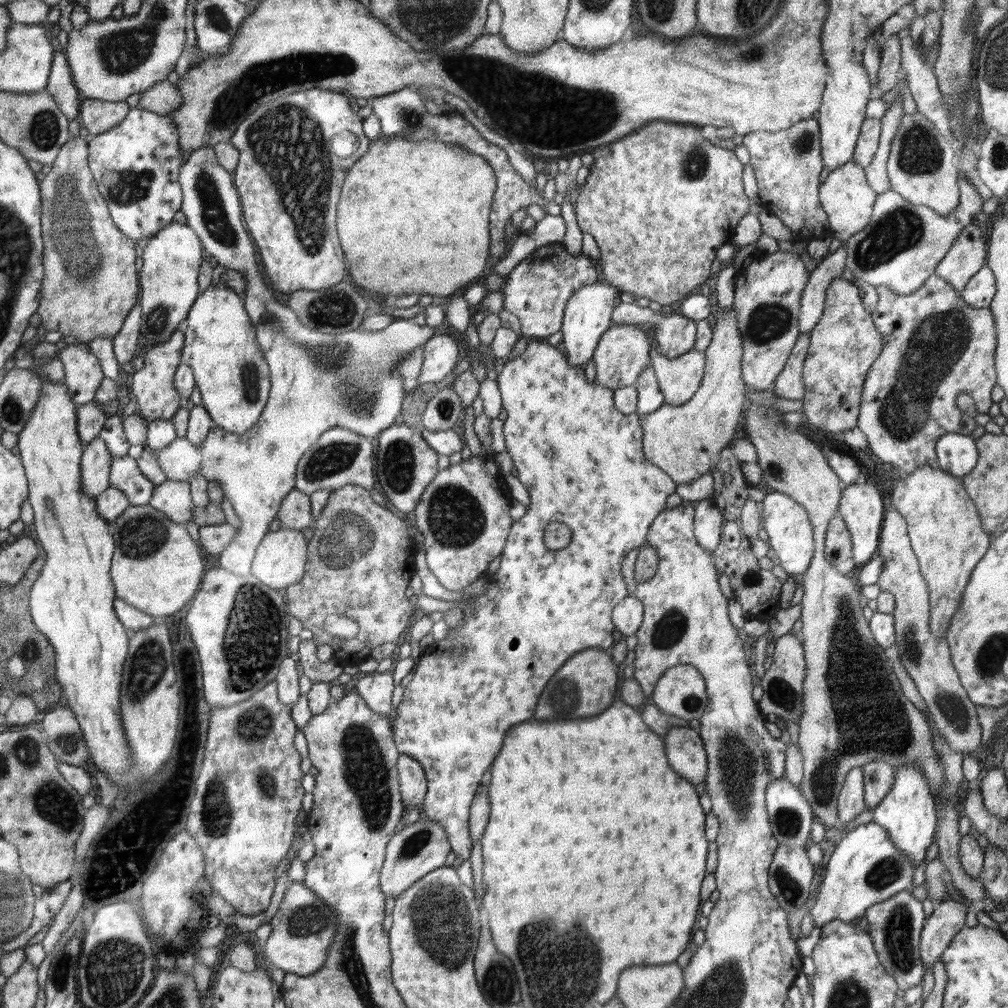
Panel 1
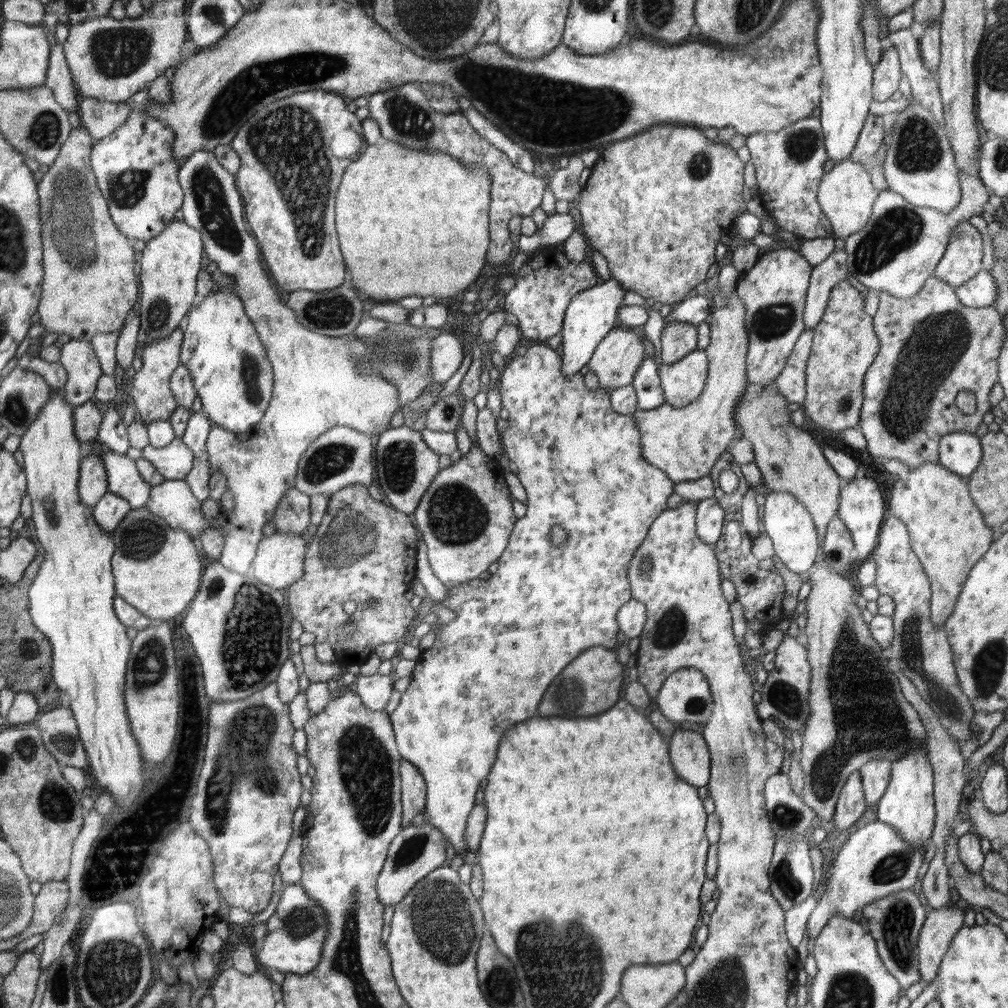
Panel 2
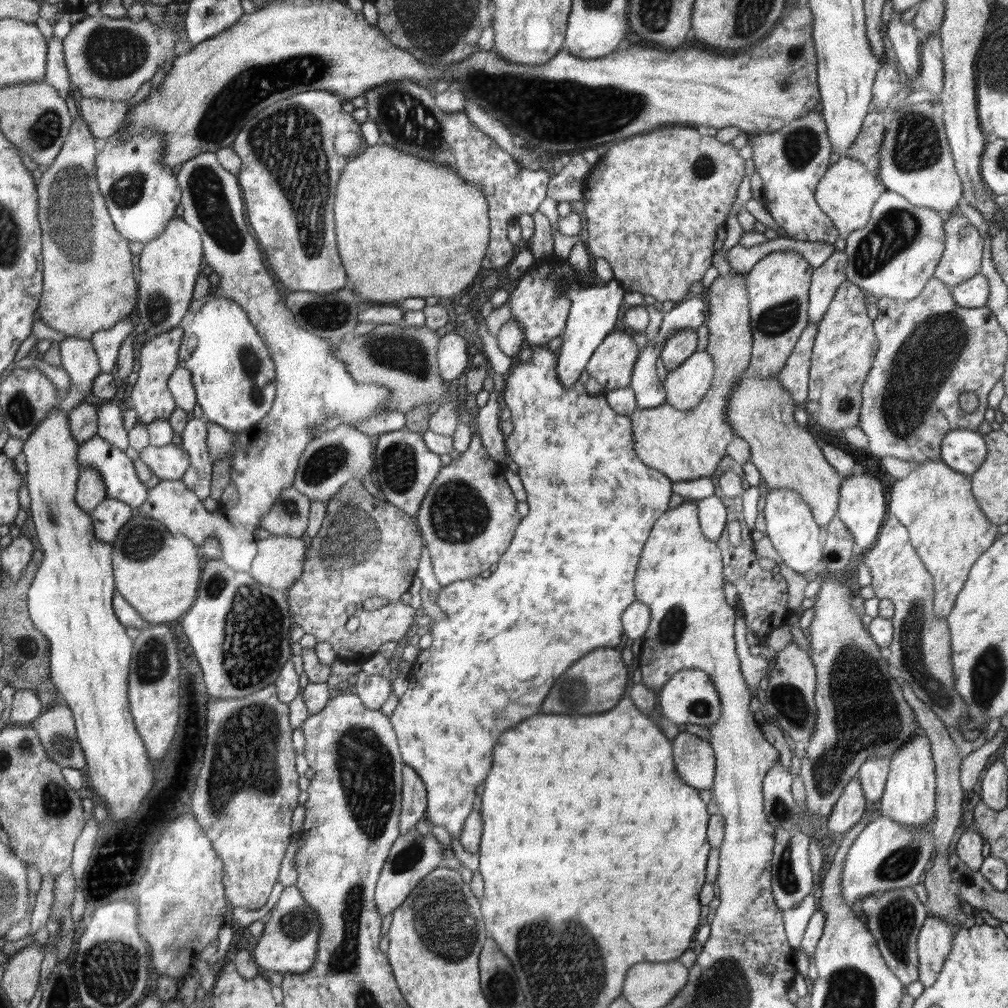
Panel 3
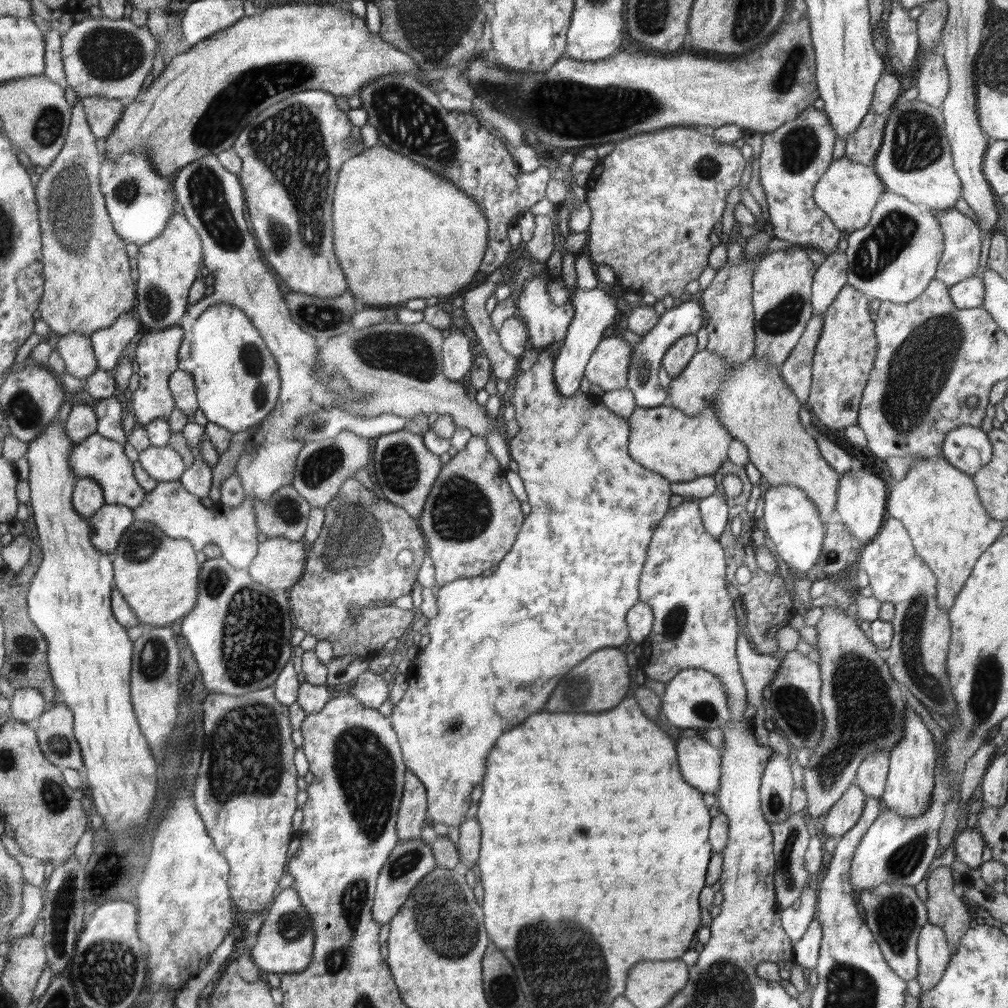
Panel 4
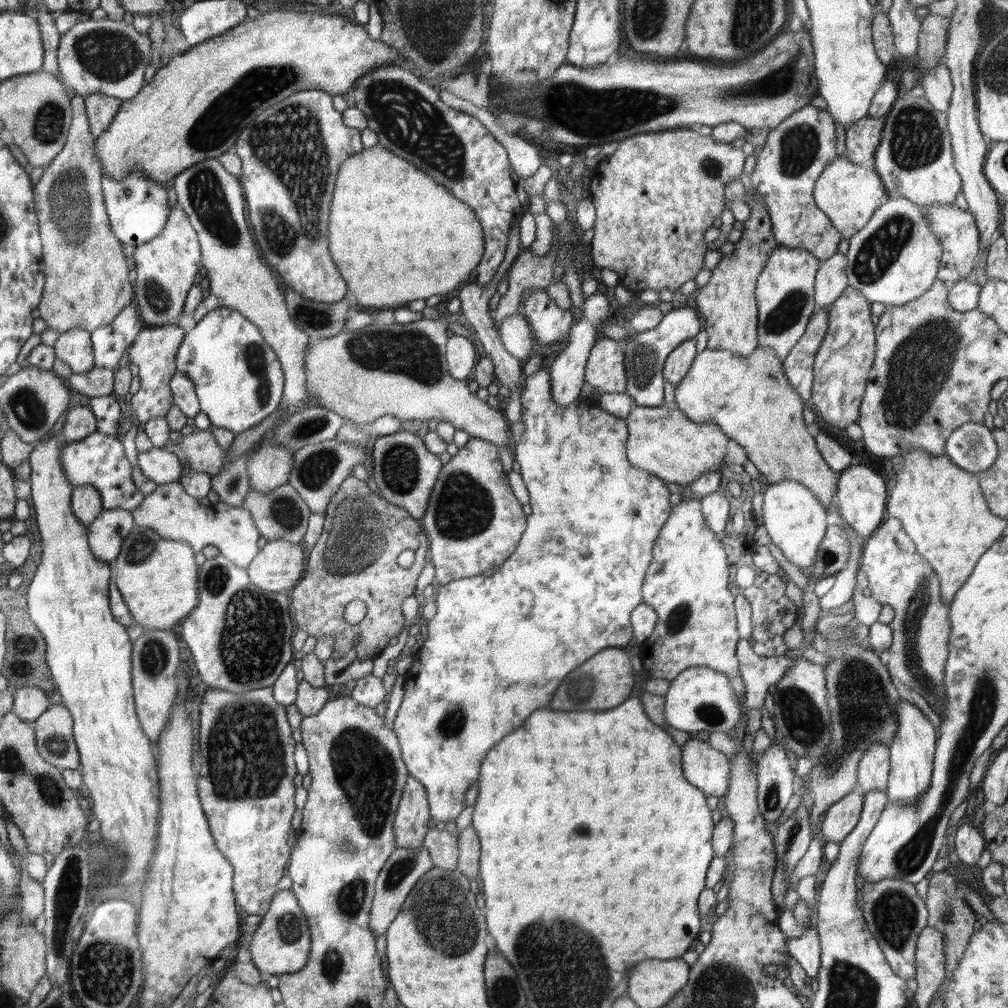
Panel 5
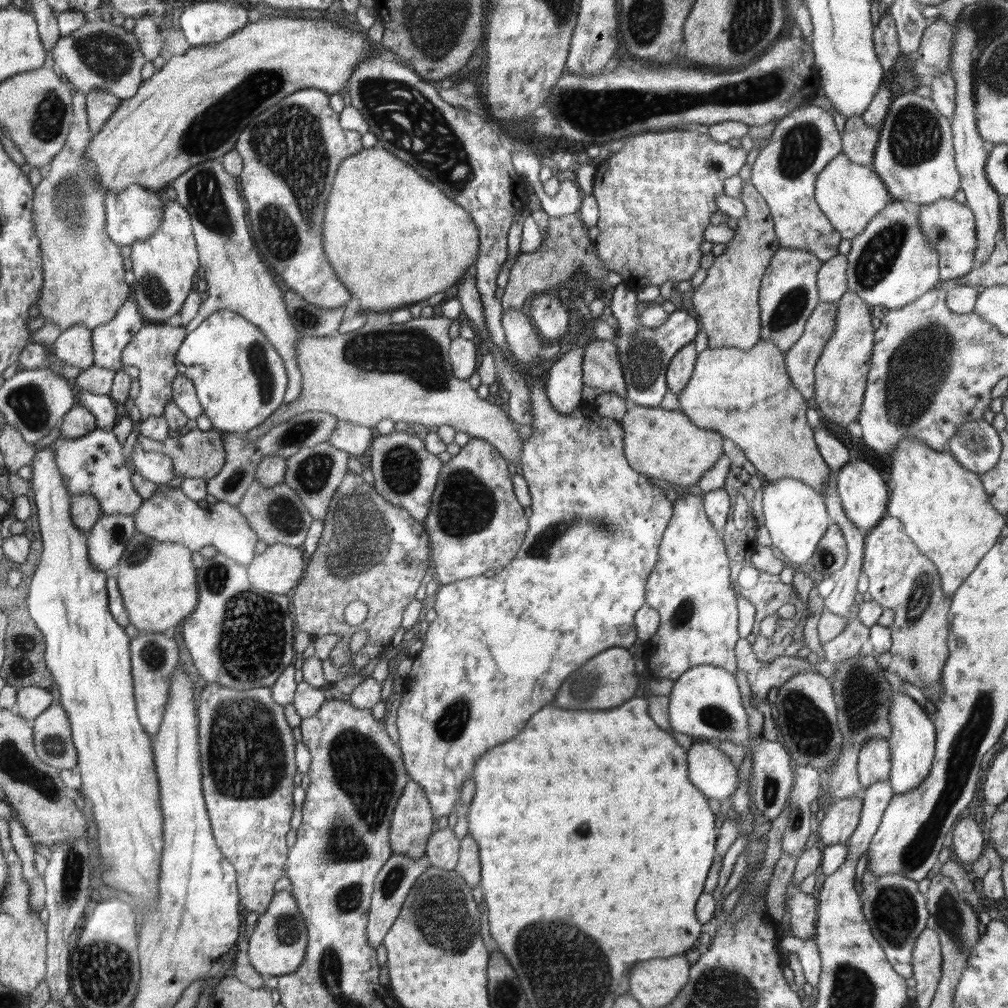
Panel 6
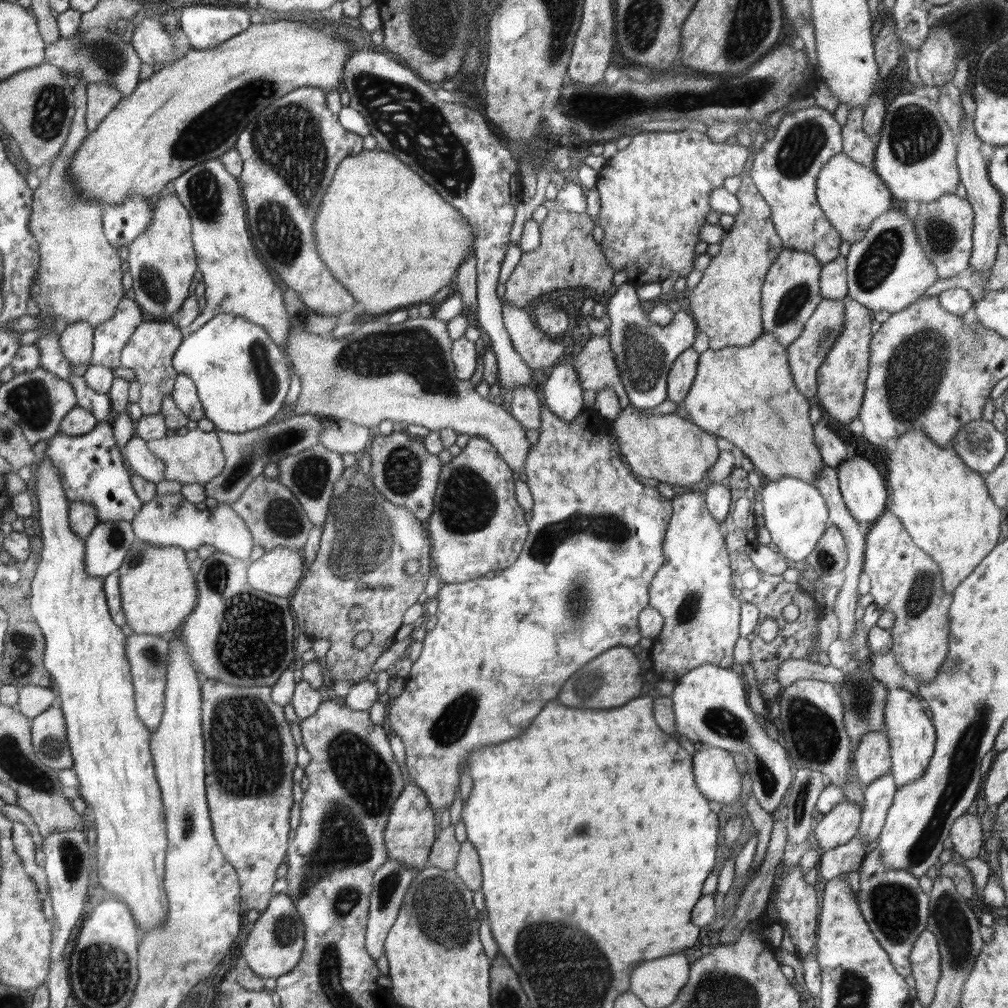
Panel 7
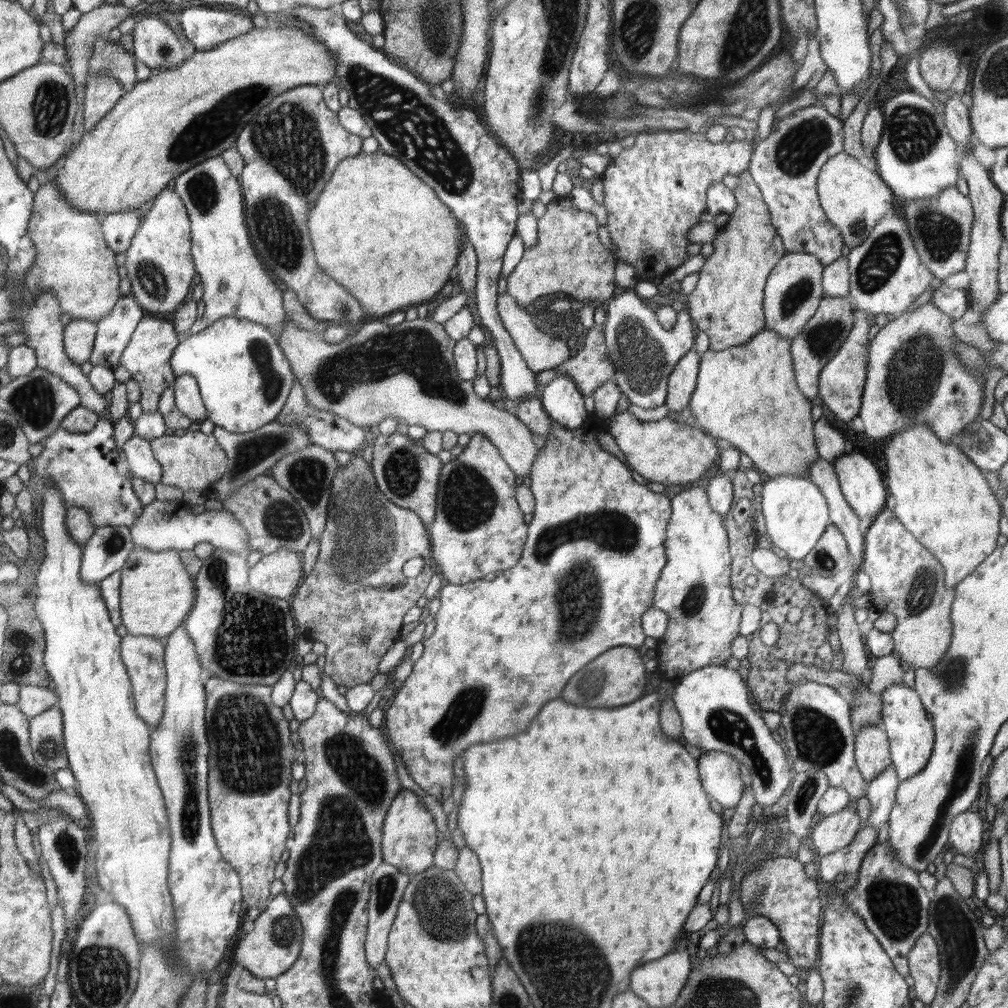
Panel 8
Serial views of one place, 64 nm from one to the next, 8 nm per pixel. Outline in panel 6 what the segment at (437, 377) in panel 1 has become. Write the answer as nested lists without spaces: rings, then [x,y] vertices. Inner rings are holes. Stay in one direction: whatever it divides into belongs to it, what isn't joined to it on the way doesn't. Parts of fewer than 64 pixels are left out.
[[[461,337],[451,340],[449,362],[455,378],[469,379],[477,370],[479,357],[477,340],[471,341]]]

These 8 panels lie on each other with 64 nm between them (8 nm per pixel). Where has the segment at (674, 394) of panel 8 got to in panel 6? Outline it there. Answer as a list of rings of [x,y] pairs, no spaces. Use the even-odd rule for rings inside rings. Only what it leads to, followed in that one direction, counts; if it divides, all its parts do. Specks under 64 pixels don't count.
[[[694,341],[682,346],[670,360],[666,370],[667,388],[678,396],[692,375],[698,357]]]

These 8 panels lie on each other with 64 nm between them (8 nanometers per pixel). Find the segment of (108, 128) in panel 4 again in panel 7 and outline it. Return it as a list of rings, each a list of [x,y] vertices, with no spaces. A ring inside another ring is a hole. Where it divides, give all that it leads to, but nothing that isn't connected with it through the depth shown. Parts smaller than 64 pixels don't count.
[[[92,82],[87,85],[87,110],[86,127],[88,132],[94,132],[100,122],[114,110],[114,107],[121,102],[122,96],[116,88],[108,82]]]

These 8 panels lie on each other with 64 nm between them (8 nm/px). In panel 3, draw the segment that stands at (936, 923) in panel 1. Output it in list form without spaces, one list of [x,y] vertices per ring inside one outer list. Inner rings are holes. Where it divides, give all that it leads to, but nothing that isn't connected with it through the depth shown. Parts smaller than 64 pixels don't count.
[[[927,916],[917,938],[919,977],[924,987],[932,986],[953,945],[954,923],[938,916]]]

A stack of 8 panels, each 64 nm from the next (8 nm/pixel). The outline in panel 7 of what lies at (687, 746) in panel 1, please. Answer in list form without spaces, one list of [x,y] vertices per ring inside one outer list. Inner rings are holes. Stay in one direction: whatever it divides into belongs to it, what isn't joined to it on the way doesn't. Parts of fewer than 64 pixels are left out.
[[[697,745],[692,755],[692,775],[696,787],[708,801],[730,805],[740,798],[741,775],[735,764],[736,758],[727,750]]]

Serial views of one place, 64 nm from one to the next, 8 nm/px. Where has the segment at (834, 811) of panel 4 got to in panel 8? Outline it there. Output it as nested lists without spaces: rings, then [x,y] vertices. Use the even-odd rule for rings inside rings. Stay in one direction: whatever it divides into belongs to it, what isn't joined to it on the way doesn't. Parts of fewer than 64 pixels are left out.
[[[846,806],[813,825],[813,848],[819,858],[833,854],[852,843],[860,828],[860,816],[854,806]]]

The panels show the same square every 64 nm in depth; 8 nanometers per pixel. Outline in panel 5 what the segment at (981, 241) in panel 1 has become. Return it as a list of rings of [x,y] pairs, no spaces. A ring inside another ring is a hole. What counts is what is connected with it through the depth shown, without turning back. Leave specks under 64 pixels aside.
[[[934,204],[923,210],[930,221],[930,229],[940,237],[942,243],[943,252],[937,278],[951,285],[971,277],[981,253],[980,235],[973,215],[969,210],[963,210],[956,204]]]

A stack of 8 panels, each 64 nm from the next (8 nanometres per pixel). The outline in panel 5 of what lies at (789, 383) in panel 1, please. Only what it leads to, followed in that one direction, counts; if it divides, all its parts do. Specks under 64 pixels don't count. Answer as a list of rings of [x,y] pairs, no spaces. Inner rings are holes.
[[[819,307],[808,320],[805,334],[796,346],[788,352],[787,358],[781,363],[785,378],[790,386],[798,392],[805,403],[811,400],[813,388],[813,358],[823,342],[827,332],[828,310]]]

